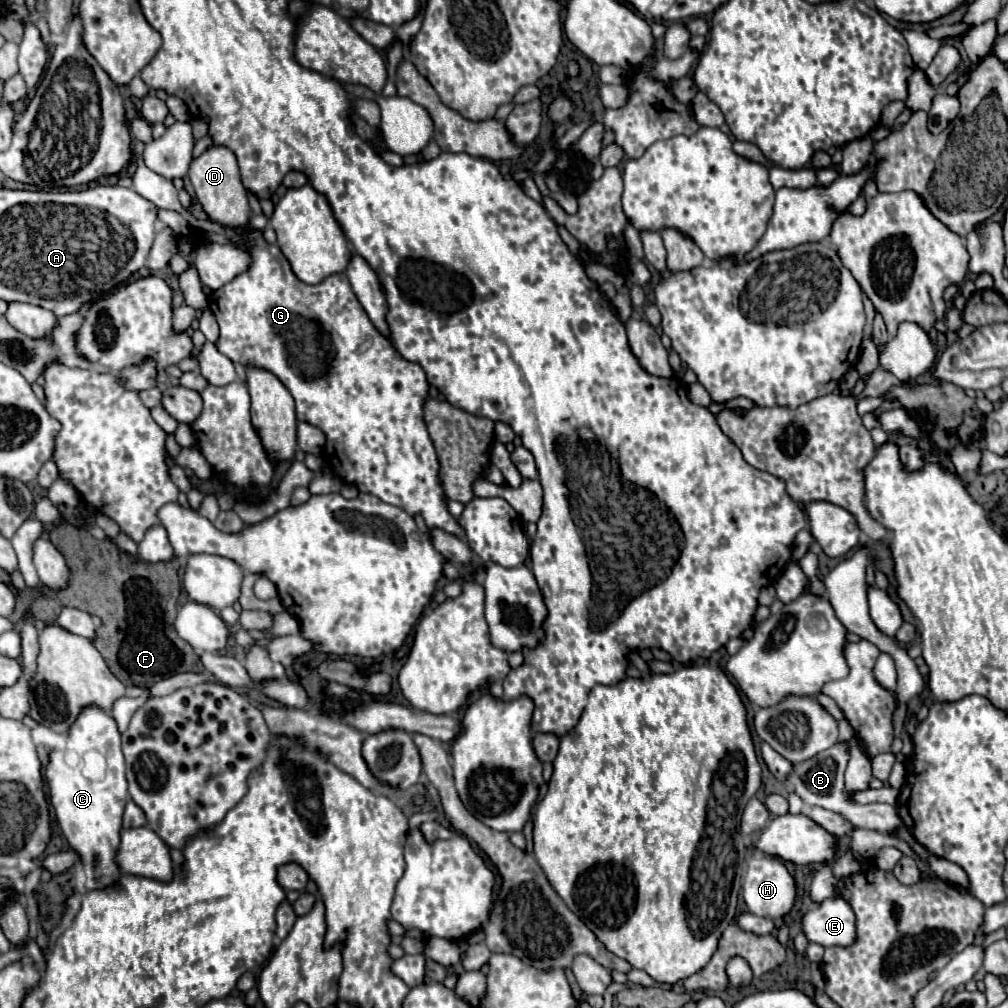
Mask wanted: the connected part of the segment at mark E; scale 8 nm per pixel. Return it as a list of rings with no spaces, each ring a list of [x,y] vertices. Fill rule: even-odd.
[[[841,895],[829,897],[821,901],[817,909],[805,913],[803,931],[811,943],[819,943],[823,947],[849,947],[851,943],[855,943],[855,913],[851,911],[847,899],[843,899]]]

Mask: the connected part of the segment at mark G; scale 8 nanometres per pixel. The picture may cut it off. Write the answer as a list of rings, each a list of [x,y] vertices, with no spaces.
[[[251,233],[245,241],[251,243],[253,257],[249,271],[227,283],[223,293],[215,291],[209,303],[221,329],[215,347],[233,363],[273,373],[289,389],[295,399],[297,419],[319,427],[327,435],[327,465],[343,483],[353,483],[361,493],[371,493],[389,505],[405,509],[409,515],[423,515],[429,529],[439,527],[463,537],[461,525],[447,511],[445,493],[437,477],[439,461],[423,423],[423,403],[429,391],[423,369],[405,361],[391,341],[373,327],[345,273],[331,275],[319,285],[307,285],[295,277],[281,249],[265,243],[261,233]]]

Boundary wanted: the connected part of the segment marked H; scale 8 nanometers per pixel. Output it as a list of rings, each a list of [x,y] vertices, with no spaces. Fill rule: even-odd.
[[[753,855],[747,867],[747,875],[743,881],[743,899],[747,903],[747,909],[753,915],[759,917],[769,917],[769,919],[779,919],[785,917],[793,905],[795,905],[795,897],[797,897],[797,885],[795,879],[791,877],[791,873],[787,871],[787,867],[783,865],[781,859],[775,857],[763,857],[763,855]]]

